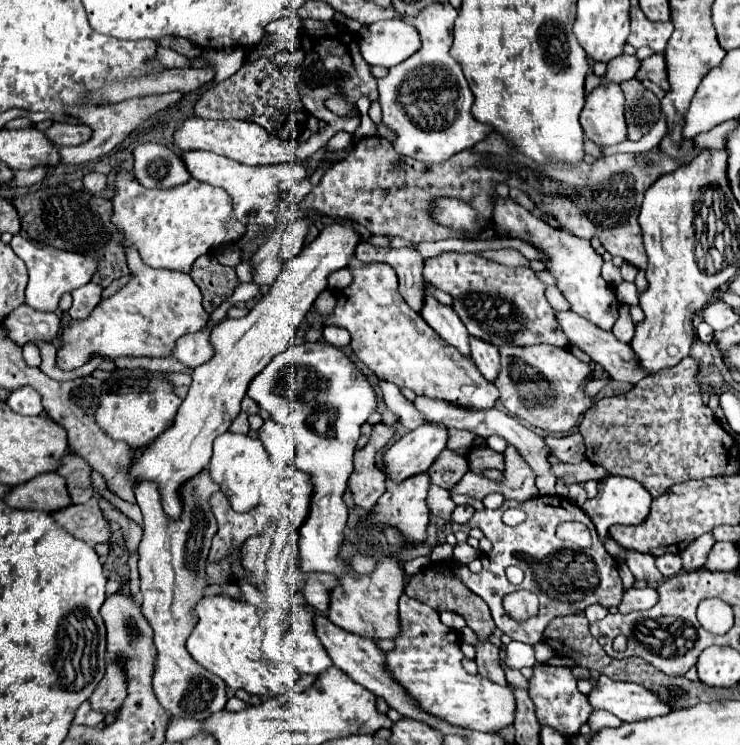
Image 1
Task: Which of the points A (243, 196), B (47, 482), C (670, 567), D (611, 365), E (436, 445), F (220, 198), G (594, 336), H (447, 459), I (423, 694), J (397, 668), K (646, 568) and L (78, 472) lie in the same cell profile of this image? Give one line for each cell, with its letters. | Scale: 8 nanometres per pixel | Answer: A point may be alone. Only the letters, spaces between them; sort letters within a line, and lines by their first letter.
A
B
C
D G
E
F
H
I J
K
L

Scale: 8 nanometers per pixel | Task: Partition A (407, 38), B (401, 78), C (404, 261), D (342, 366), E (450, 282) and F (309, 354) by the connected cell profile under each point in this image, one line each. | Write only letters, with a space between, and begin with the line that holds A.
A
B
C
D F
E

